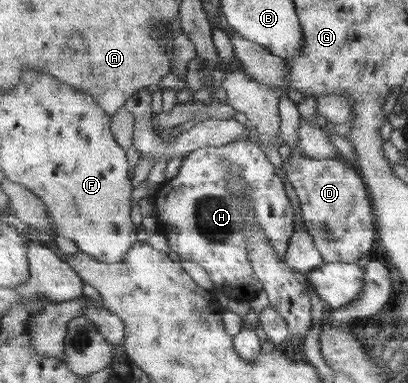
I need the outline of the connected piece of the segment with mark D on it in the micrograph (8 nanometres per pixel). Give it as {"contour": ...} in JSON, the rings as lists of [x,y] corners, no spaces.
{"contour":[[[293,152],[283,161],[282,169],[300,200],[303,223],[327,263],[357,263],[365,253],[373,251],[376,215],[368,187],[355,166],[337,158],[315,159]]]}

